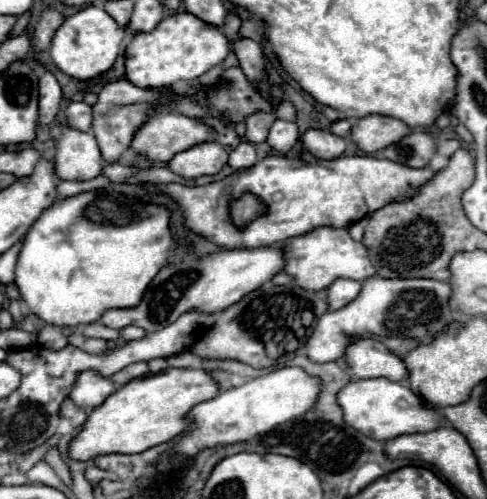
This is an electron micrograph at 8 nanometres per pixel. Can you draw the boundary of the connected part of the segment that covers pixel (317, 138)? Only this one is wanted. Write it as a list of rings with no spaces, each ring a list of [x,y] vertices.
[[[308,130],[302,136],[302,142],[304,142],[304,148],[320,160],[340,158],[346,154],[346,148],[348,148],[344,138],[326,130]]]

